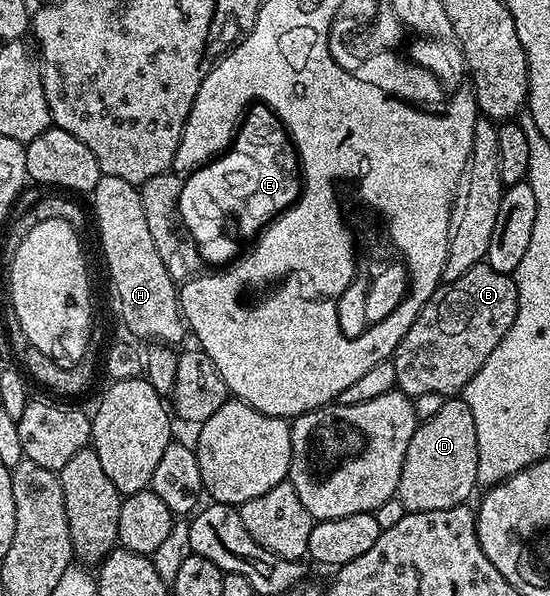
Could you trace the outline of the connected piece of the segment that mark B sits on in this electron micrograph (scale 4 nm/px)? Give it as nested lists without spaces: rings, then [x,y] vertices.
[[[486,261],[461,273],[457,281],[440,283],[395,350],[398,390],[412,397],[425,393],[458,396],[477,369],[485,365],[485,357],[497,349],[501,337],[509,333],[518,308],[519,290],[514,278],[497,273]]]

